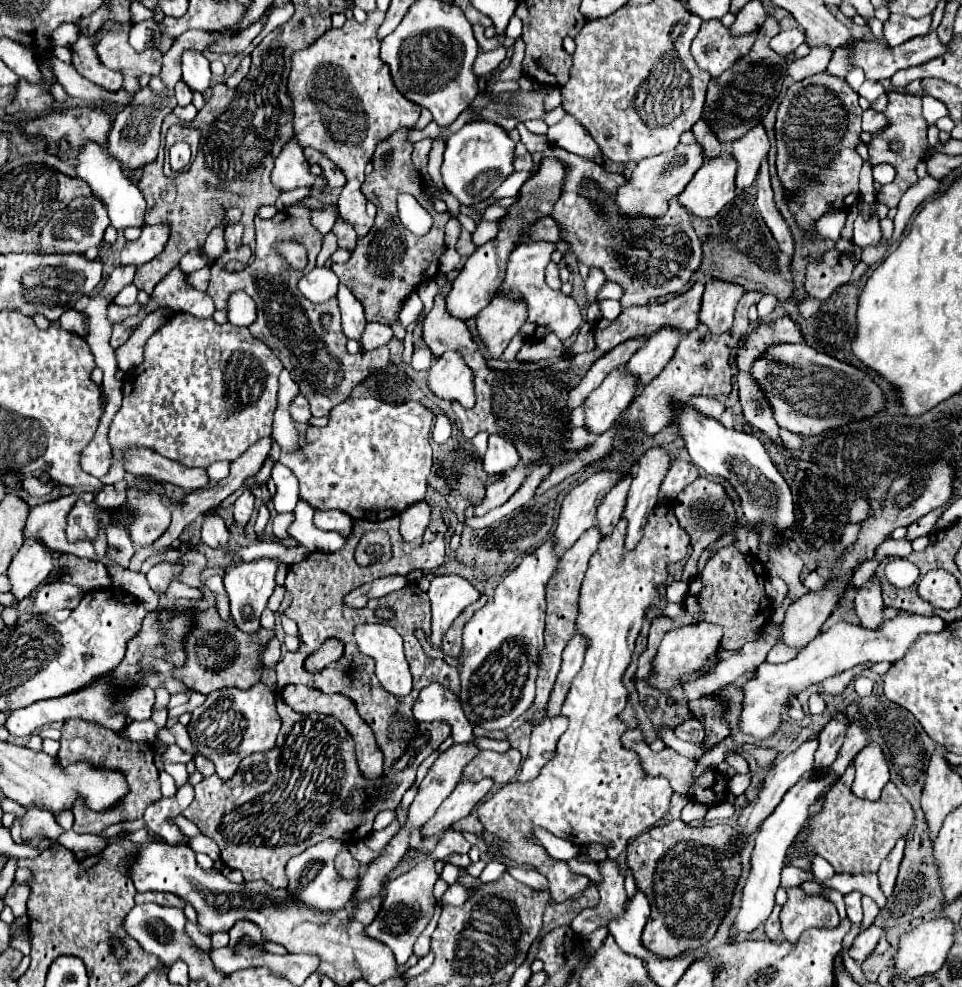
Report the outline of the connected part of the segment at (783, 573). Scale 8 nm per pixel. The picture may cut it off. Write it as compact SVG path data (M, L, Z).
M782 541L780 545L776 545L770 551L770 559L768 559L768 571L772 575L778 575L780 579L784 579L788 585L788 596L791 603L797 601L804 593L808 593L808 589L800 583L800 571L802 571L802 559L790 551L788 541Z

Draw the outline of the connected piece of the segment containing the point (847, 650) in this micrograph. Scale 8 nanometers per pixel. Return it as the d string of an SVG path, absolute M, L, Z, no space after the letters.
M898 613L892 619L886 619L878 629L866 629L852 623L836 623L828 631L820 633L812 639L792 661L788 663L762 663L758 667L758 675L754 675L744 685L744 709L742 709L742 733L752 735L756 739L768 739L774 731L780 729L780 715L786 711L786 701L790 693L800 693L812 683L822 683L824 679L852 669L862 663L880 663L900 659L910 643L920 633L938 633L944 629L944 621L940 617L922 617L914 613Z

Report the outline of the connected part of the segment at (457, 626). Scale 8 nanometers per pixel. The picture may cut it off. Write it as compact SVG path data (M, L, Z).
M480 595L480 599L478 599L476 603L468 605L468 607L454 619L454 623L452 623L450 629L444 633L444 639L442 639L442 649L444 649L446 655L450 655L450 657L458 655L458 651L460 651L460 641L462 641L464 623L466 623L480 607L484 607L484 603L486 603L486 595Z

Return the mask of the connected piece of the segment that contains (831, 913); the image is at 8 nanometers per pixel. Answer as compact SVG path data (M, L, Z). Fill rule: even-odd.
M790 887L780 921L784 937L794 941L806 927L838 927L840 917L826 895L806 895L800 887Z

